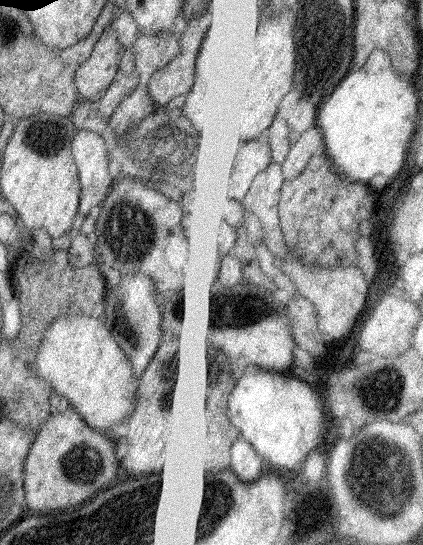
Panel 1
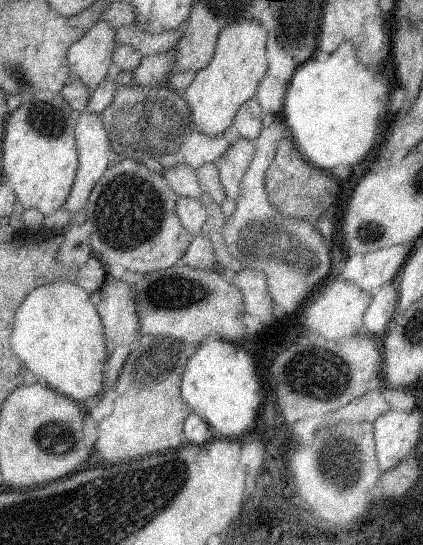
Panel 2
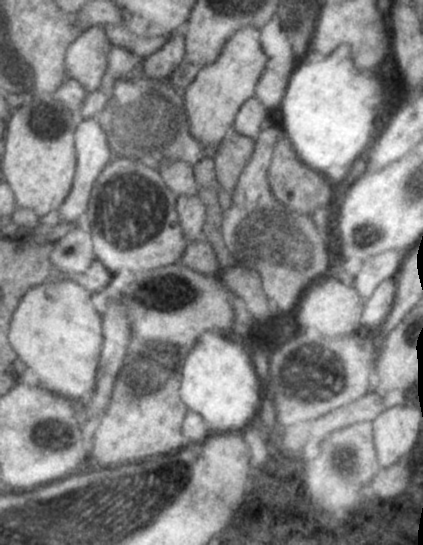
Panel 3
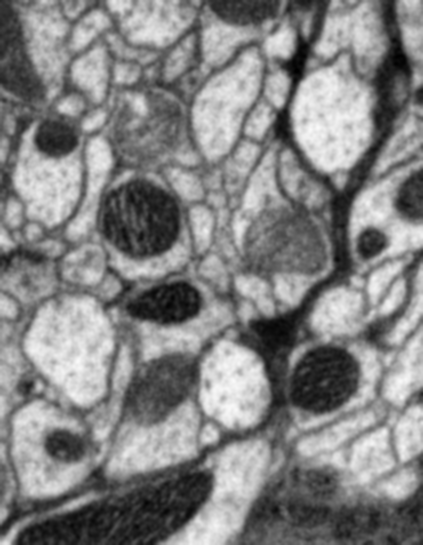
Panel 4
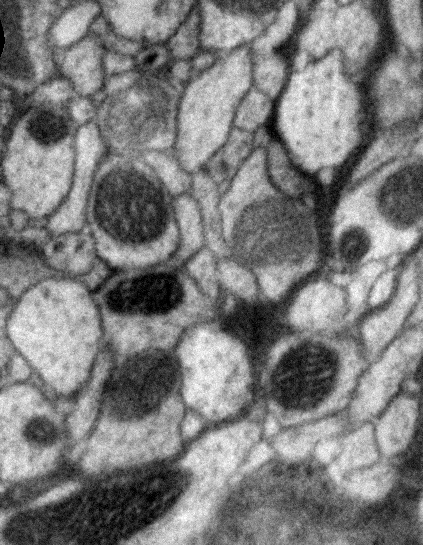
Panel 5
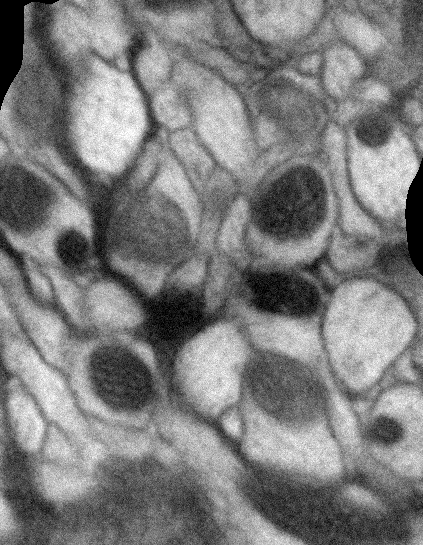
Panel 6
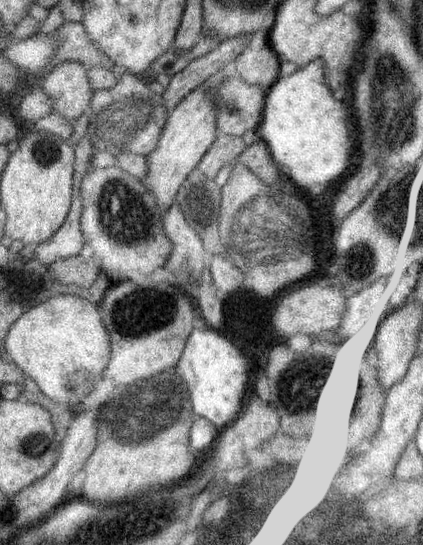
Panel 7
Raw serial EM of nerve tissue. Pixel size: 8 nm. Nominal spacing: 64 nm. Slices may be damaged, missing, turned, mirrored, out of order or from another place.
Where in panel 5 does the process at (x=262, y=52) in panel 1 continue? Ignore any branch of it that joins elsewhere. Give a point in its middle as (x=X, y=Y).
(x=204, y=117)

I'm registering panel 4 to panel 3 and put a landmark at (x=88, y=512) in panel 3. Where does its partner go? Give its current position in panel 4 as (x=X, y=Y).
(x=108, y=523)

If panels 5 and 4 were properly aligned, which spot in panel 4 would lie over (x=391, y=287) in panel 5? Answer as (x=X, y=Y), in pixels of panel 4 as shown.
(x=404, y=289)

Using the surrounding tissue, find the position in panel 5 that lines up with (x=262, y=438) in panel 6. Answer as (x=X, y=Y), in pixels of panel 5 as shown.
(x=160, y=438)

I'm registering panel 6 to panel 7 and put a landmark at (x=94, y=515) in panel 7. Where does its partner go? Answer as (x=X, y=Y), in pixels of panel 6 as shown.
(x=334, y=503)

